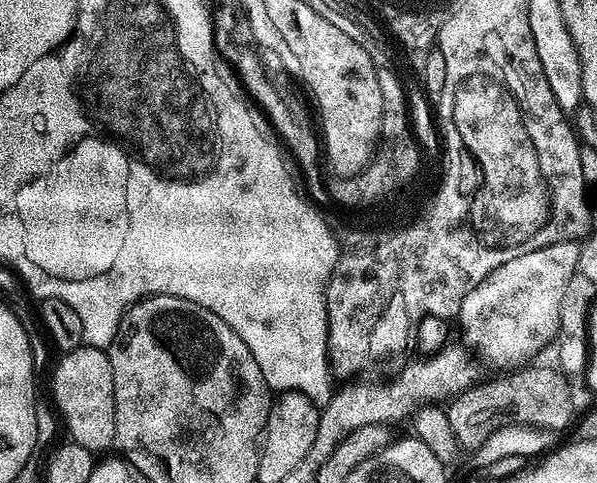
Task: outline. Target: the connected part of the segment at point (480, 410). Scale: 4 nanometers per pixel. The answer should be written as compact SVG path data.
M521 366L516 370L497 374L494 380L474 383L466 392L460 392L448 401L451 430L462 449L478 448L493 432L509 425L560 430L559 428L565 427L568 429L574 423L573 396L569 393L568 384L570 381L556 367L531 367Z

